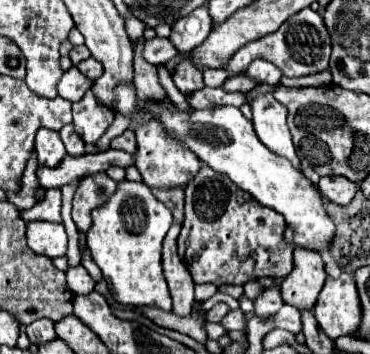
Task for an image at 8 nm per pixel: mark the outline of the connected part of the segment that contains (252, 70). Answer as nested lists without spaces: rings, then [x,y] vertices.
[[[255,59],[245,71],[245,75],[257,83],[267,83],[267,85],[277,85],[281,79],[281,71],[273,63],[263,59]]]

